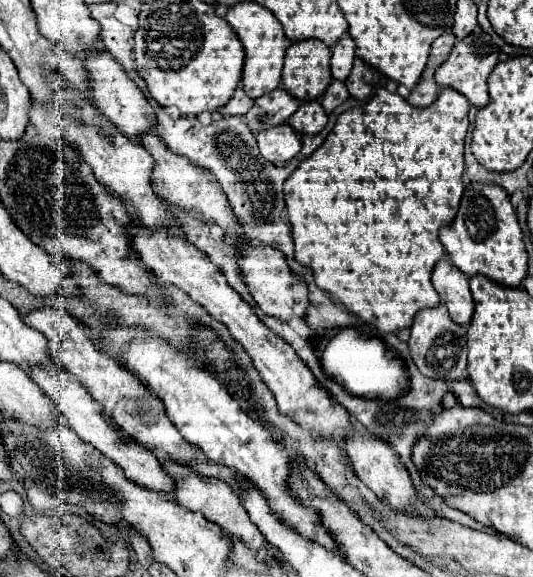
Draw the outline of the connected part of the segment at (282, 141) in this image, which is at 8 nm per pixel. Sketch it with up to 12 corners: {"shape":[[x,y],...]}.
{"shape":[[288,124],[256,134],[262,156],[284,164],[300,152]]}

